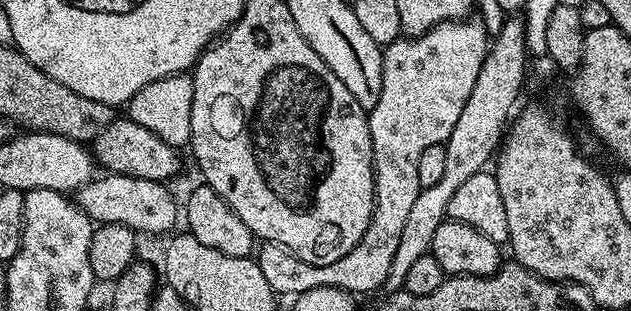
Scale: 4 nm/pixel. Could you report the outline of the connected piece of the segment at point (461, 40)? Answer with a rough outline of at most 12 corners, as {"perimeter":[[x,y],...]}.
{"perimeter":[[478,19],[383,48],[368,110],[374,214],[344,259],[282,245],[256,260],[275,294],[385,286],[422,189],[484,67]]}

